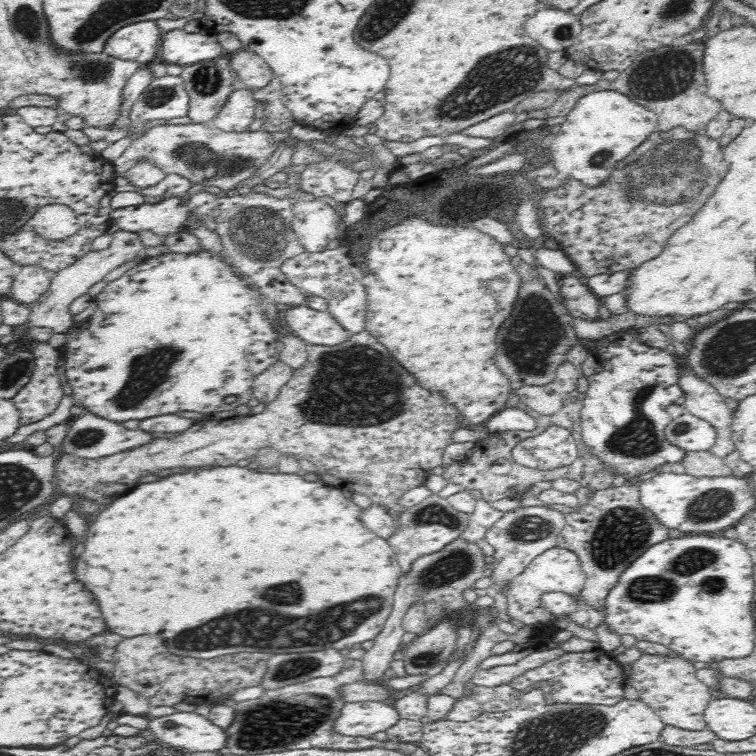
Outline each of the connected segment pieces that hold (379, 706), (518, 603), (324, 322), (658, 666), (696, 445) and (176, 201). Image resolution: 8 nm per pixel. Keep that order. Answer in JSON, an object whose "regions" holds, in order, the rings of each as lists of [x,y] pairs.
{"regions":[[[[360,701],[342,705],[332,732],[348,737],[369,738],[398,722],[399,714],[390,702]]],[[[552,547],[539,554],[526,568],[512,580],[511,588],[505,593],[507,597],[507,612],[512,619],[530,625],[544,624],[552,616],[544,610],[538,610],[539,600],[542,593],[562,591],[570,595],[580,595],[585,583],[585,572],[578,555],[571,550],[562,547]]],[[[306,304],[287,308],[284,318],[294,335],[308,345],[338,346],[352,335],[328,310],[312,310]]],[[[642,654],[631,665],[630,686],[638,691],[639,698],[651,706],[665,725],[684,730],[699,731],[707,728],[704,713],[716,690],[709,688],[696,677],[698,668],[681,655]]],[[[685,412],[668,424],[664,434],[668,442],[688,452],[708,450],[716,440],[714,428],[689,412]]],[[[171,196],[157,201],[148,201],[140,206],[111,210],[108,214],[112,231],[140,232],[152,230],[158,236],[183,230],[184,220],[190,211],[186,196]]]]}

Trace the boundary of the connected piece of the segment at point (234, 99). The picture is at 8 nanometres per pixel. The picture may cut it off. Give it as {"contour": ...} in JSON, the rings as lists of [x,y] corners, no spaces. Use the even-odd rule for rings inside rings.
{"contour":[[[237,86],[220,105],[210,125],[228,133],[247,131],[249,124],[254,122],[256,104],[250,89]]]}

